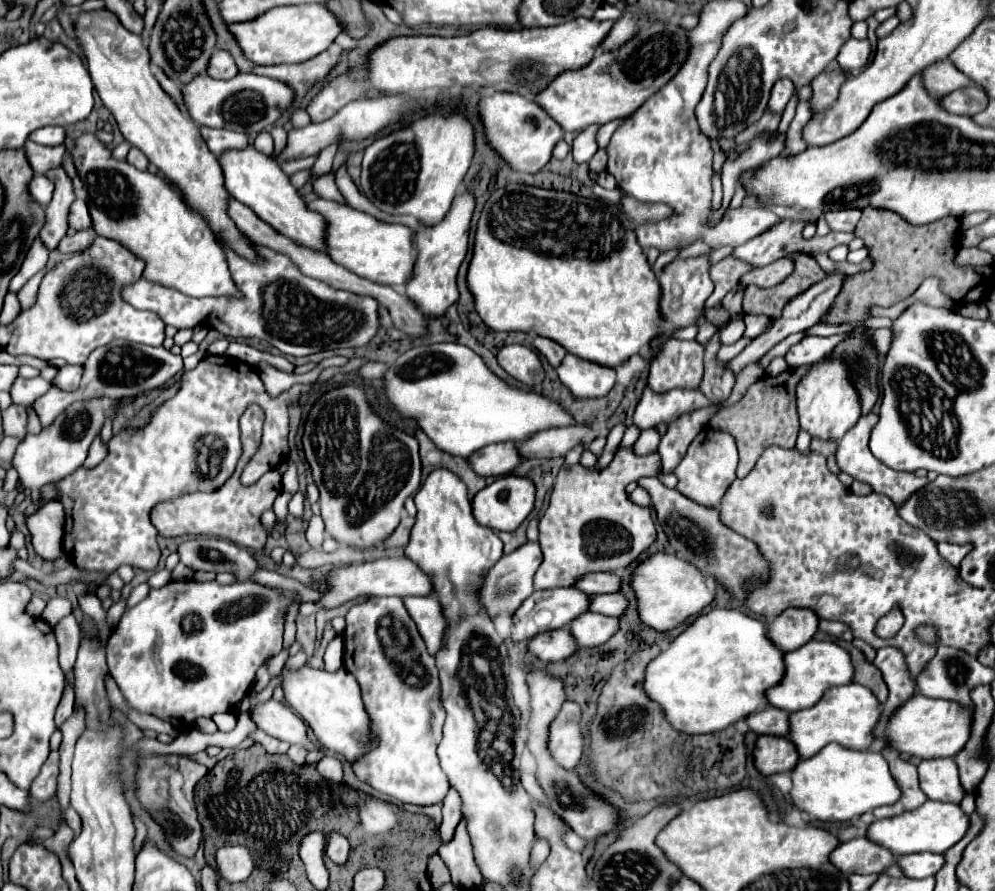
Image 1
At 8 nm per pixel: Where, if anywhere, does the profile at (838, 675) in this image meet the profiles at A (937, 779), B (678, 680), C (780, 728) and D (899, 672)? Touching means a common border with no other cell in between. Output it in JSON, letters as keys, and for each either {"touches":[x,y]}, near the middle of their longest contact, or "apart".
{"A":"apart","B":{"touches":[778,682]},"C":{"touches":[778,707]},"D":"apart"}

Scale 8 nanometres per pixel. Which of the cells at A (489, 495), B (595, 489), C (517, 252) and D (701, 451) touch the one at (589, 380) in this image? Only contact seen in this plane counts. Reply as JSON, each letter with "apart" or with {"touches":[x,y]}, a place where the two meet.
{"A":"apart","B":"apart","C":{"touches":[590,360]},"D":"apart"}

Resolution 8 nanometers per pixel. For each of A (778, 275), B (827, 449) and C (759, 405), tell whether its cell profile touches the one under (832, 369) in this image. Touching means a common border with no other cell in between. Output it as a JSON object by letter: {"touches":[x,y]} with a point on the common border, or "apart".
{"A":"apart","B":{"touches":[825,440]},"C":{"touches":[796,399]}}

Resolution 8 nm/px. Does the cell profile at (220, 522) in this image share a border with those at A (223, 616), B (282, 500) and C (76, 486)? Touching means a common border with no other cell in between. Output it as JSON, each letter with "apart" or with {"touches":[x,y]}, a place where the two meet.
{"A":"apart","B":{"touches":[275,499]},"C":{"touches":[231,473]}}

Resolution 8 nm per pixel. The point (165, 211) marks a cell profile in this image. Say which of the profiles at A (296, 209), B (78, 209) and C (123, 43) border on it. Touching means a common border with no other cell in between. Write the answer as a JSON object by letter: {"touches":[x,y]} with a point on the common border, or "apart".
{"A":"apart","B":{"touches":[88,212]},"C":{"touches":[192,210]}}

